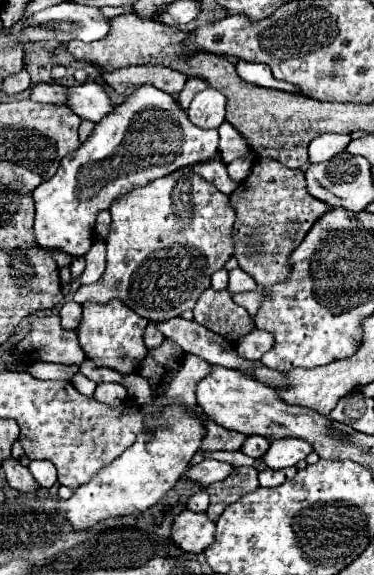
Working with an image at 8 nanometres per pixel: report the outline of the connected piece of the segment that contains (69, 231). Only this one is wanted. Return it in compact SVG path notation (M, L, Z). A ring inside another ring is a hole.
M142 85L134 89L134 93L128 95L126 101L114 109L114 113L110 113L100 123L96 123L96 129L88 137L88 141L82 143L80 149L76 149L74 153L68 153L62 159L56 175L50 181L34 189L32 193L34 207L36 207L34 239L38 247L46 251L60 249L72 257L86 255L86 251L94 243L94 225L96 225L96 215L100 211L110 209L110 205L122 195L126 195L126 191L142 187L154 179L166 177L176 169L196 165L198 161L210 161L210 157L216 157L216 153L218 153L216 129L206 131L192 125L188 115L172 99L172 95L152 85Z

